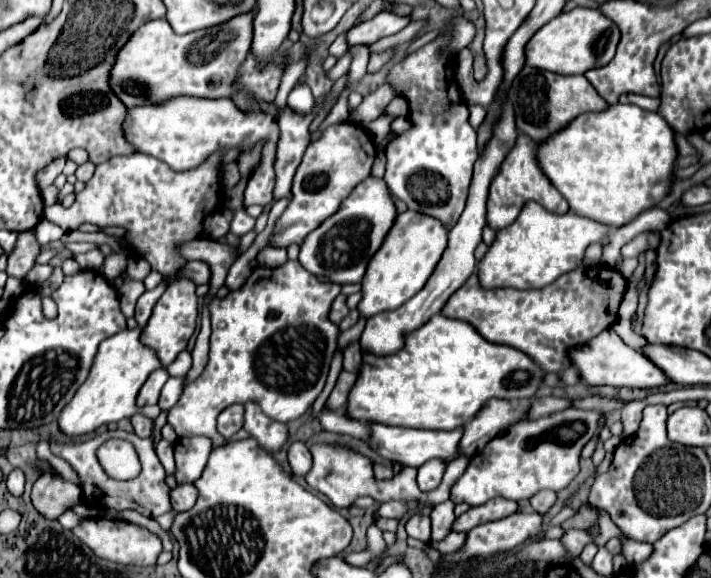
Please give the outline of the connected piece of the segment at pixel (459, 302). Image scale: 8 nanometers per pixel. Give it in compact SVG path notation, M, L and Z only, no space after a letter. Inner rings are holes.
M592 265L576 267L576 271L560 275L554 283L542 289L490 289L484 291L472 275L444 305L442 315L460 319L478 329L478 333L492 341L516 347L530 355L544 371L558 373L572 367L568 349L588 343L604 329L618 321L618 309L624 299L628 281L612 267Z

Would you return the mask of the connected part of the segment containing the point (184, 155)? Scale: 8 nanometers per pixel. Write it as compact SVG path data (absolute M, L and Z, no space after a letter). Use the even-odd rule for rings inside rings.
M174 97L162 105L144 105L134 107L128 111L124 121L124 133L128 141L146 155L152 155L164 161L174 171L194 169L208 155L216 151L238 149L240 153L248 153L254 149L256 143L262 143L261 162L250 175L246 191L244 191L244 205L270 205L272 193L276 185L276 145L280 139L278 121L260 111L242 111L234 105L232 99L196 99L196 97Z

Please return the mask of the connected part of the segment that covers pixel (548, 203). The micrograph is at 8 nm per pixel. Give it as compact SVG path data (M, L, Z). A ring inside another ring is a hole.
M518 133L512 151L500 163L500 169L494 175L494 179L490 183L490 189L488 189L488 203L486 203L486 207L488 207L488 213L486 213L488 225L494 231L500 231L500 229L508 227L518 217L522 205L528 199L538 201L540 205L548 207L548 211L552 211L552 213L566 213L570 209L568 201L560 195L560 191L556 191L556 187L552 187L552 181L544 175L544 171L538 163L536 143L532 143L532 139L528 139L528 135Z

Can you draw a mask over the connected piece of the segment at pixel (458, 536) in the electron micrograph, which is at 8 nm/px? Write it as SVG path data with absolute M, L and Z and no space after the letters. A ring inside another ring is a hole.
M452 531L444 541L440 541L440 543L432 541L432 545L434 545L440 553L444 553L444 555L452 555L452 553L460 551L460 547L464 547L464 539L466 539L466 533Z

